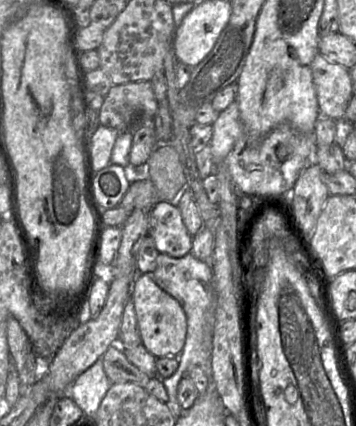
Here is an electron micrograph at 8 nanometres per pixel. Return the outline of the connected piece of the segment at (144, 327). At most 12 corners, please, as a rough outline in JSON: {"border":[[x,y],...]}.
{"border":[[152,274],[131,289],[142,344],[179,356],[187,334],[180,303]]}

